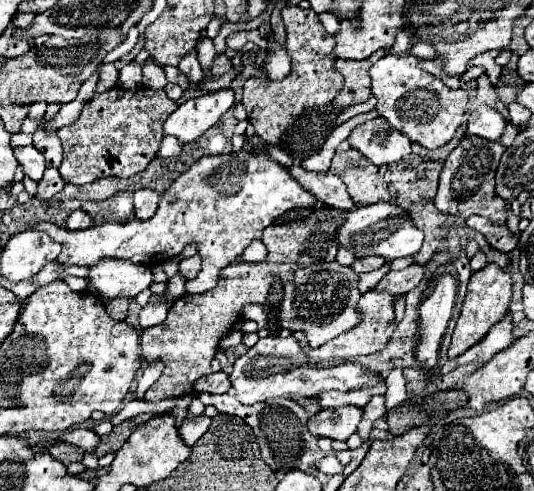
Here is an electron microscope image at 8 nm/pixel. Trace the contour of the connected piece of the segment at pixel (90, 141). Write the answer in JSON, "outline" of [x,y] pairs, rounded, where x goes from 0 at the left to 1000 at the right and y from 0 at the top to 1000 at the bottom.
{"outline":[[[272,175],[257,183],[208,179],[178,191],[174,204],[155,216],[152,236],[107,269],[118,289],[114,363],[125,375],[152,379],[200,358],[238,363],[264,350],[294,318],[305,281],[305,248],[328,220],[331,212],[313,200],[309,183],[290,187]]]}

